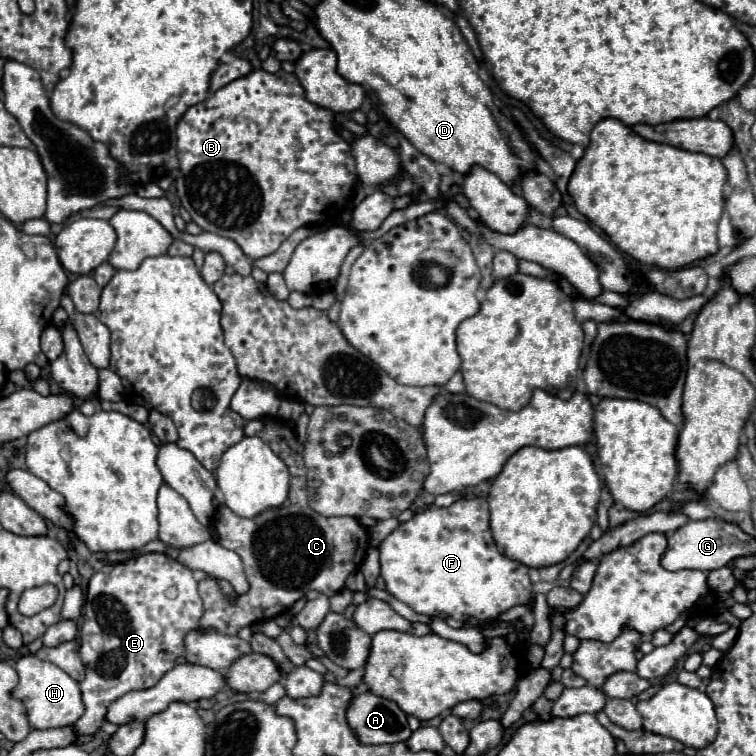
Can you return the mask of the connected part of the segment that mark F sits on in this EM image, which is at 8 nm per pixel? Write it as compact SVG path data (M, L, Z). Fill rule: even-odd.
M484 497L458 499L450 507L430 507L422 513L416 513L410 521L400 523L378 547L380 551L380 569L386 589L396 599L410 605L416 613L424 615L442 615L466 621L474 617L476 621L488 621L498 617L516 605L528 605L532 599L532 581L528 577L528 567L516 563L496 549L488 527L488 501Z

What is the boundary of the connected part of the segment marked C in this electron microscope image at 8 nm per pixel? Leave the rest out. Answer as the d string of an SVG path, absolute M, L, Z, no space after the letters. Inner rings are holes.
M254 419L244 425L246 435L258 435L270 449L286 463L290 471L290 495L286 499L284 515L258 515L242 519L226 505L218 505L212 531L214 539L240 555L250 589L236 599L226 597L214 577L198 583L204 599L204 615L198 629L214 629L224 635L236 635L242 627L272 619L290 609L308 591L332 595L340 591L352 571L358 571L368 549L366 529L354 517L322 517L310 509L306 497L306 467L302 463L302 445L298 443L290 423L280 419Z

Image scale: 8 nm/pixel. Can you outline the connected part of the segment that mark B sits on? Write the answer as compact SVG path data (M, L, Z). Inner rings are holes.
M254 69L246 77L240 77L232 83L224 85L222 89L214 91L206 101L188 107L188 111L178 121L176 135L178 135L178 161L180 161L180 175L176 179L176 191L178 191L182 205L186 207L186 211L190 213L190 217L196 225L200 225L204 231L210 231L210 233L216 233L220 237L228 237L228 239L236 241L240 245L240 249L250 259L260 259L260 257L274 253L282 245L282 241L286 241L298 227L316 223L318 215L324 213L324 209L328 207L328 201L332 197L340 197L340 195L346 197L356 185L356 163L352 157L350 143L346 143L338 133L336 115L306 99L304 89L302 89L302 85L294 73L286 73L286 71L268 73L264 69Z

